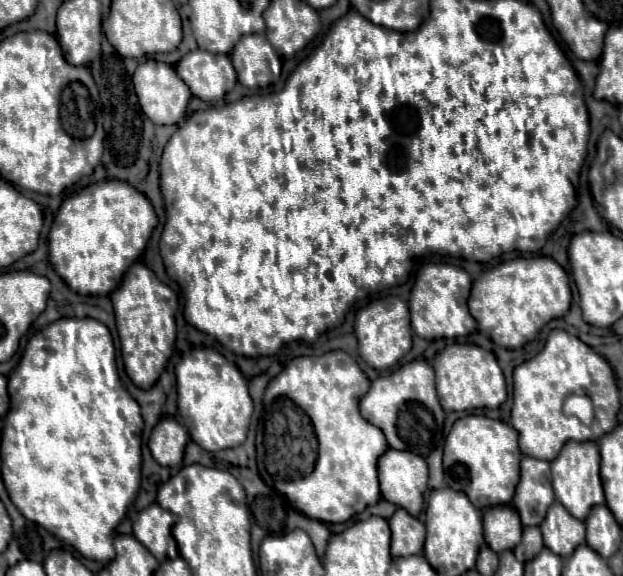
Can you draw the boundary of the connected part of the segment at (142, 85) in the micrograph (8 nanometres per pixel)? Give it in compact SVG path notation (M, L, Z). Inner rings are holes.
M148 59L148 61L140 63L138 69L134 71L132 83L134 83L134 91L138 95L138 103L140 103L142 111L152 123L156 123L156 125L176 125L186 115L186 105L188 105L192 93L190 93L188 85L184 85L184 81L180 81L174 67Z

